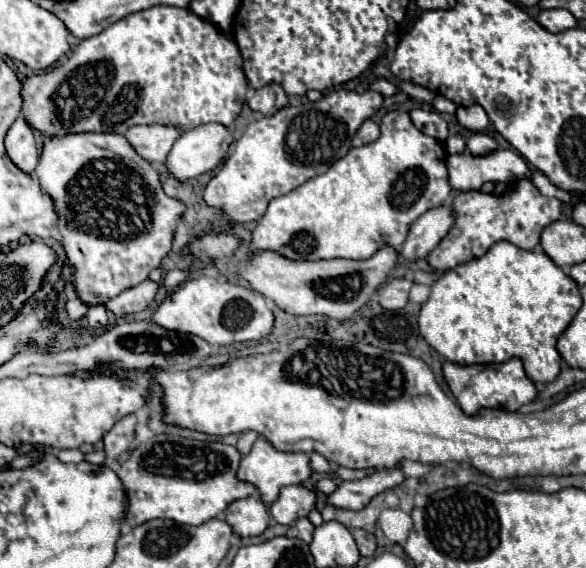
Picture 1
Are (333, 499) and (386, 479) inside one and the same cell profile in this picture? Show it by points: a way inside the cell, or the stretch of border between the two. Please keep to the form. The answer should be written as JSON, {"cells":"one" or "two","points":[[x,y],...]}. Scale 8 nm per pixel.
{"cells":"one","points":[[343,489]]}

